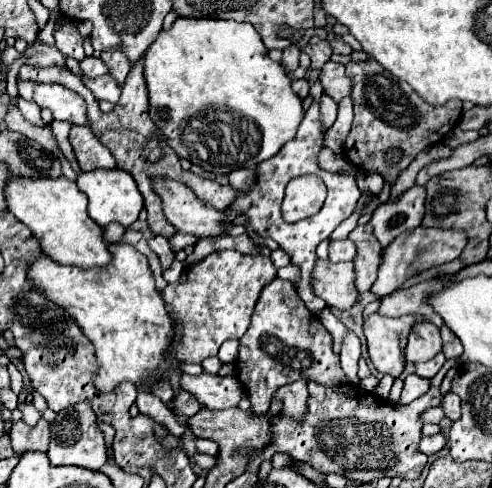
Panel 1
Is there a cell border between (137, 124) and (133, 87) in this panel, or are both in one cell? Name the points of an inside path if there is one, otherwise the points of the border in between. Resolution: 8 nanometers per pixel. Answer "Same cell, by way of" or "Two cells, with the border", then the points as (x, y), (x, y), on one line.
Same cell, by way of (129, 112)

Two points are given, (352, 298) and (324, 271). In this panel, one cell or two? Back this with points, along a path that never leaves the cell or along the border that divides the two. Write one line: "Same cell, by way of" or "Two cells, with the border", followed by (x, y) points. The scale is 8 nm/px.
Same cell, by way of (341, 287)

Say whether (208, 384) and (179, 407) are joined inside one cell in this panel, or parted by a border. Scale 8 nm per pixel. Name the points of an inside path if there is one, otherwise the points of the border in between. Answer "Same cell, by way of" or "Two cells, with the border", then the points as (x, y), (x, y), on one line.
Two cells, with the border (181, 390), (184, 390), (185, 392), (188, 392), (191, 396), (196, 397), (196, 399), (200, 401), (202, 405), (205, 405), (205, 408)

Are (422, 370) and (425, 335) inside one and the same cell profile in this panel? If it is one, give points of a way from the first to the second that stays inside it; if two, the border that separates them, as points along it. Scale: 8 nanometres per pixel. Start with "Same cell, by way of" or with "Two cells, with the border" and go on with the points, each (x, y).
Two cells, with the border (415, 364), (419, 364), (420, 361), (432, 360), (432, 357), (435, 357), (442, 350)

